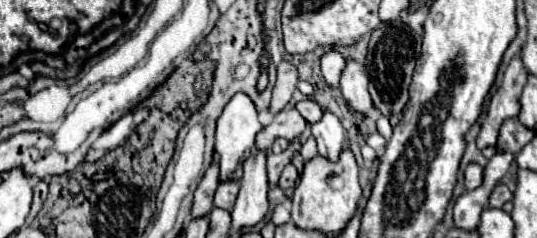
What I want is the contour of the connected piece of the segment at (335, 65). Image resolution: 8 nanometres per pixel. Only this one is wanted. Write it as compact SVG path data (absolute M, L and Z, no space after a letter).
M334 48L326 50L324 56L322 56L322 76L324 76L324 80L330 86L338 86L342 70L344 70L344 58L342 58L342 54L338 50L334 50Z

